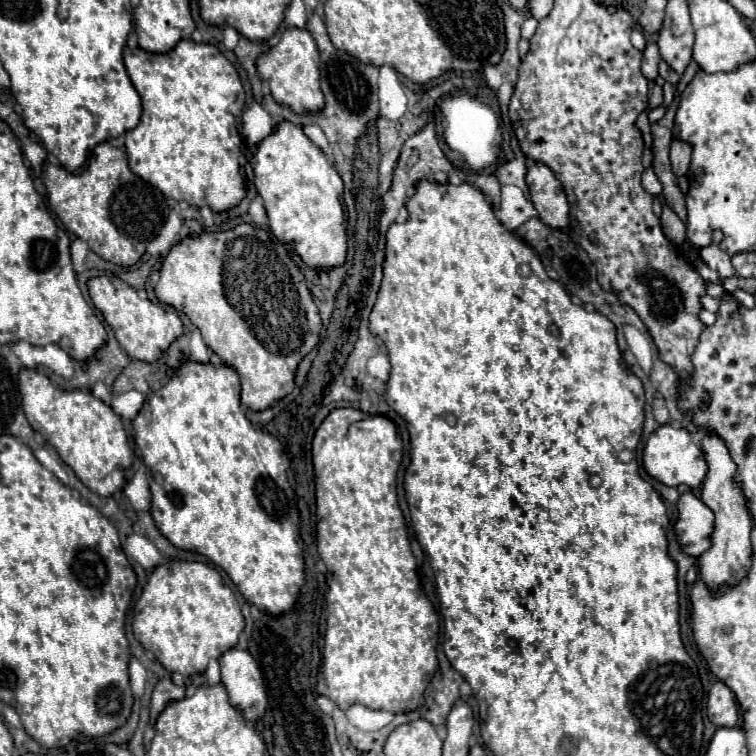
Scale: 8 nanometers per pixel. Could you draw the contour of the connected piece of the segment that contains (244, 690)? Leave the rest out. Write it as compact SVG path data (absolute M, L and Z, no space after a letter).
M229 649L219 659L221 681L229 693L229 701L243 717L253 723L263 717L267 709L267 693L261 671L249 651Z

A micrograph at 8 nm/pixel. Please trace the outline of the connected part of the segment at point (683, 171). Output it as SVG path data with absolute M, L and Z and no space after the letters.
M679 139L671 141L671 165L677 177L687 175L689 171L689 161L691 161L691 145Z

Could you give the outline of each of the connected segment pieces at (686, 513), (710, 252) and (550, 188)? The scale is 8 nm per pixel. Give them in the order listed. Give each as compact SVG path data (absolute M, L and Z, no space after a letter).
M691 491L679 497L679 521L675 525L681 547L687 555L699 557L711 547L713 511Z
M709 245L709 247L703 247L701 249L701 259L713 269L717 271L721 277L733 277L735 275L735 269L731 265L731 257L727 253L723 253L717 245Z
M533 163L527 171L527 185L541 221L551 229L569 231L569 203L553 171L543 163Z

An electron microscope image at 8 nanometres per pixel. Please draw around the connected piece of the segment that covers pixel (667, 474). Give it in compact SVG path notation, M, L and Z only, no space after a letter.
M661 425L659 429L653 431L653 435L649 437L645 449L643 449L643 467L645 471L659 479L661 483L669 485L669 487L677 487L677 485L689 485L689 487L699 487L705 479L707 473L707 461L703 451L693 443L691 433L687 429L677 429L673 425Z

